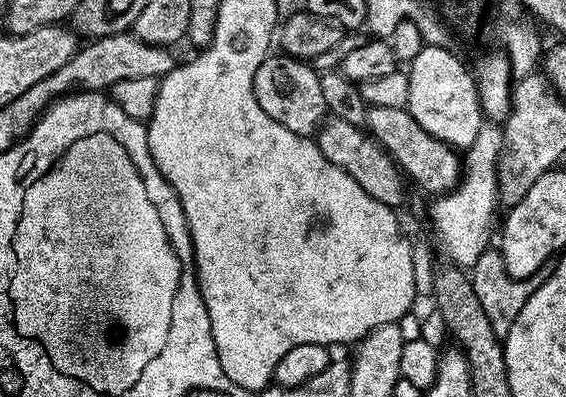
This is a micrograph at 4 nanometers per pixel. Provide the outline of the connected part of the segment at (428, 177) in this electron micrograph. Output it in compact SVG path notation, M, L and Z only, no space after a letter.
M368 107L365 128L374 136L376 142L394 158L396 164L402 169L404 177L412 185L415 183L417 187L424 188L424 190L419 189L424 193L442 194L451 191L459 183L461 175L460 153L445 142L433 138L433 134L421 130L421 126L417 126L417 118L413 118L413 114L408 112L406 108Z

